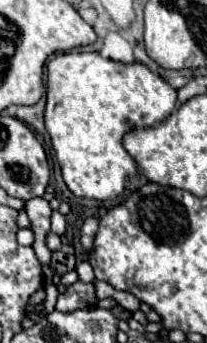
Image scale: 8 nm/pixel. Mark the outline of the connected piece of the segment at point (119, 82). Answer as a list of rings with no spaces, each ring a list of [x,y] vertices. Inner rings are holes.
[[[97,52],[55,54],[47,64],[47,106],[44,121],[67,188],[79,198],[91,198],[101,202],[123,194],[127,178],[137,174],[135,160],[123,148],[123,136],[129,130],[149,128],[163,122],[173,112],[175,102],[177,92],[139,62],[119,64],[103,58]]]

